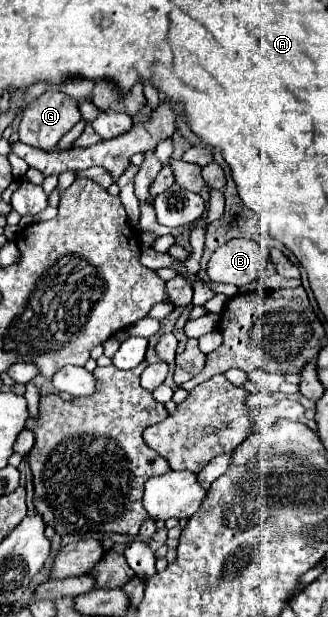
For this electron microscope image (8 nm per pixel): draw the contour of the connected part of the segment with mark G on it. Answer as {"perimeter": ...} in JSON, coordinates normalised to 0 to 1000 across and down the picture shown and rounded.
{"perimeter":[[[149,146],[70,175],[58,227],[125,243],[162,243],[247,185],[235,165],[180,146]]]}

